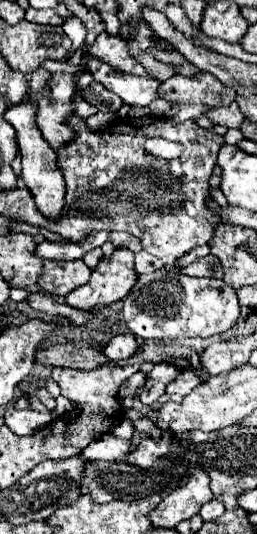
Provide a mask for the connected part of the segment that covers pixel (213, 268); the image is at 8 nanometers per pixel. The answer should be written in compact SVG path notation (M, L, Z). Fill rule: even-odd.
M213 255L199 257L197 261L193 261L191 265L183 267L181 271L187 273L187 275L193 275L193 277L215 277L215 279L223 277L221 261L217 261L217 257L213 257Z

